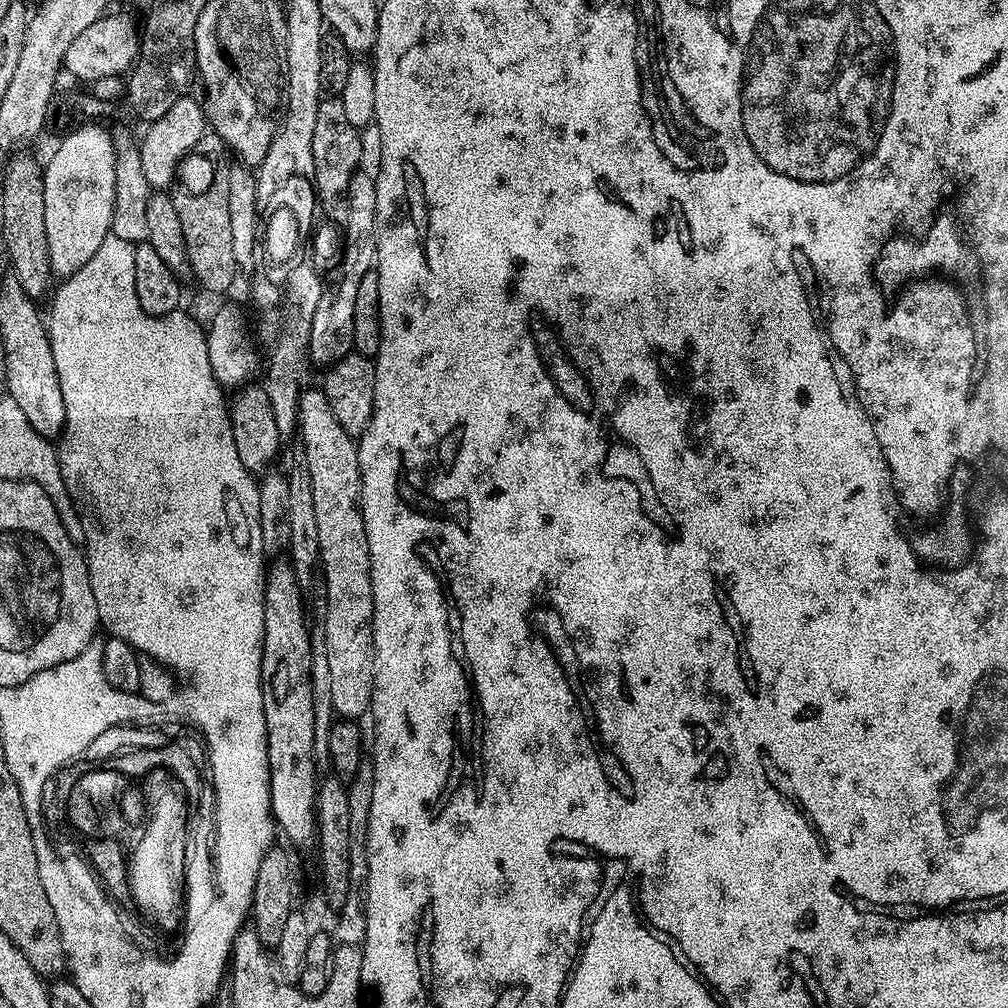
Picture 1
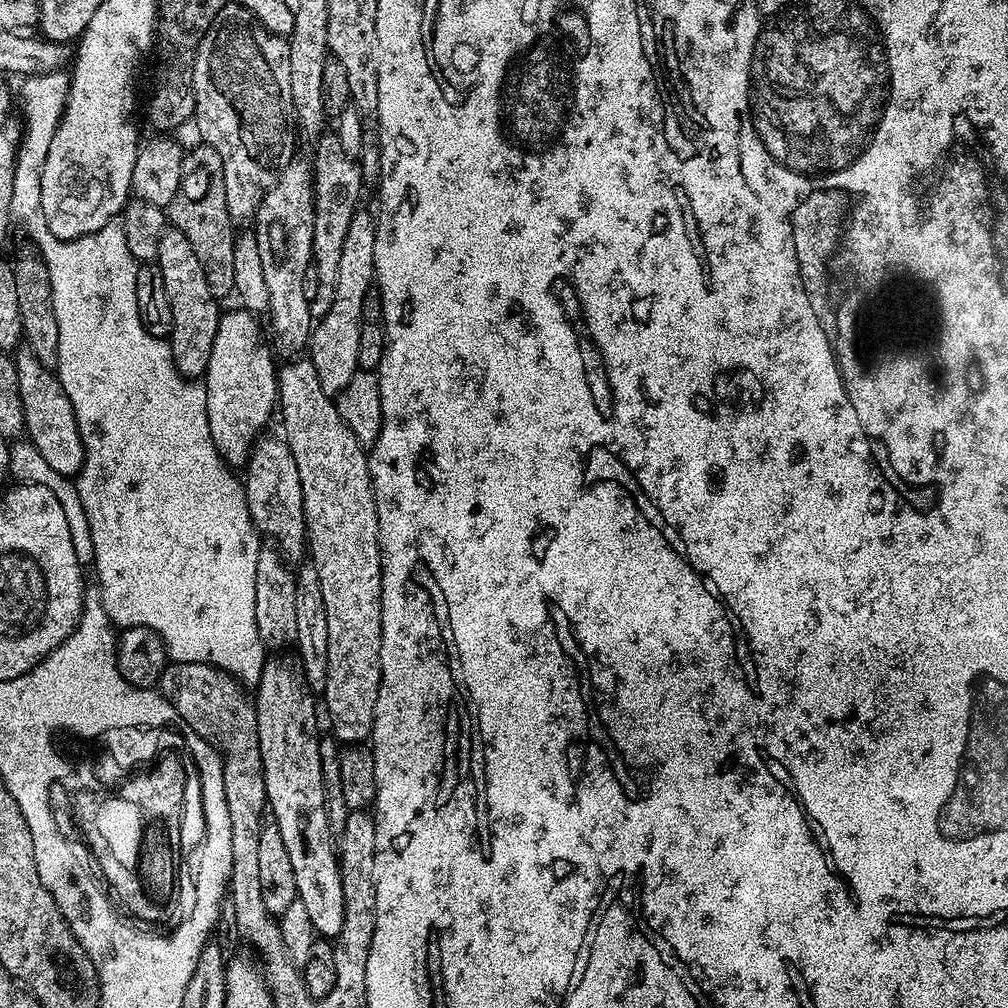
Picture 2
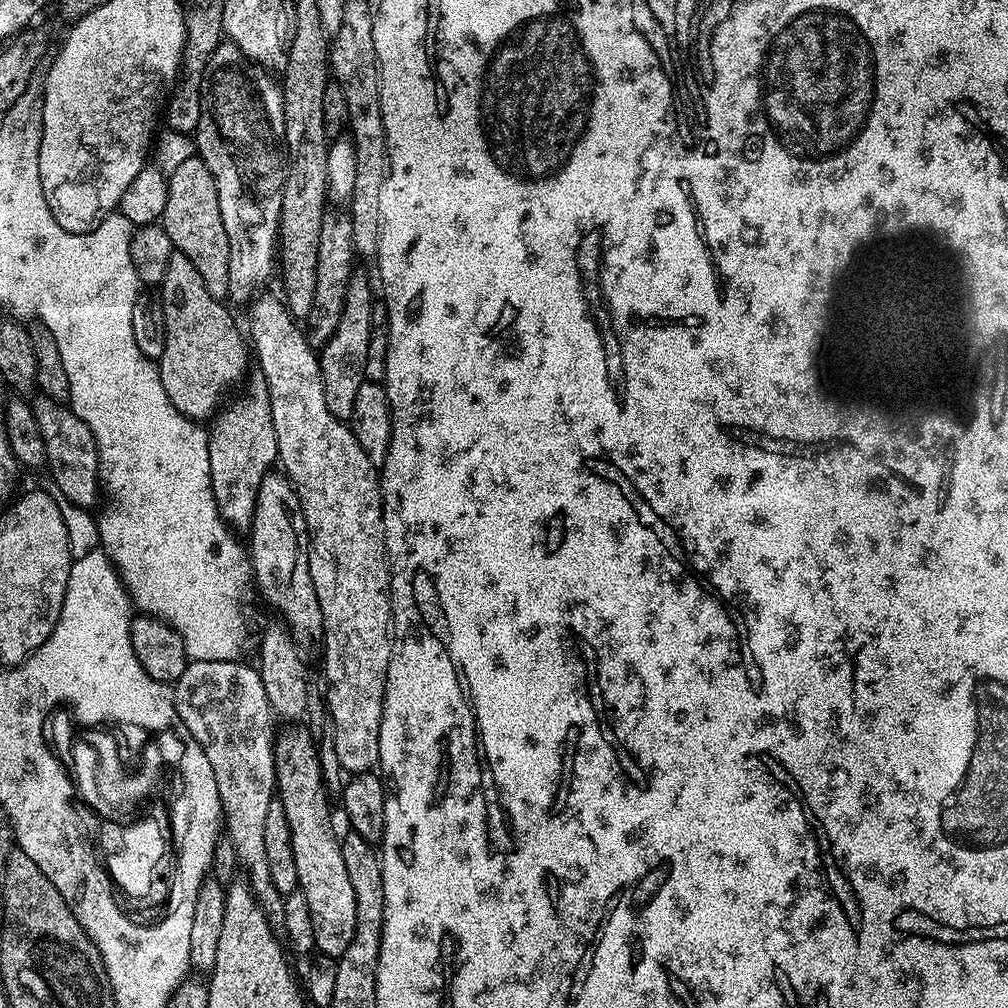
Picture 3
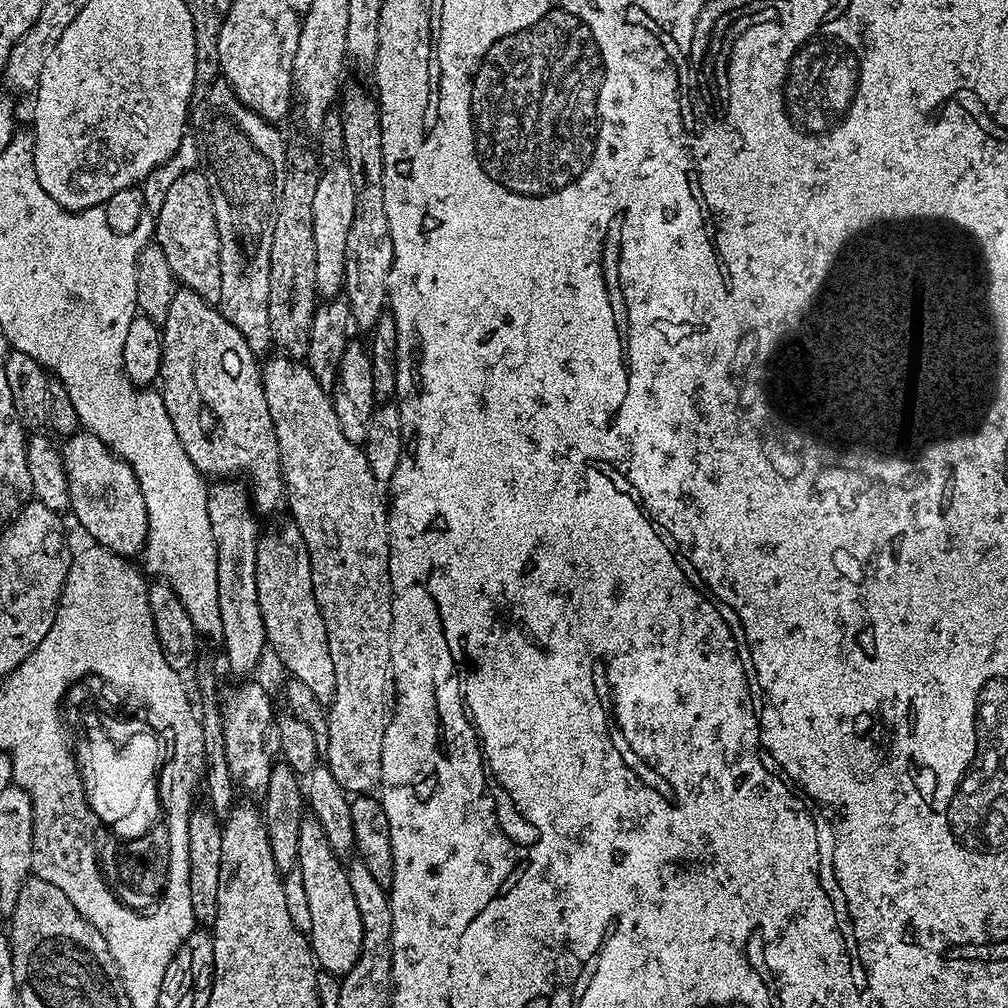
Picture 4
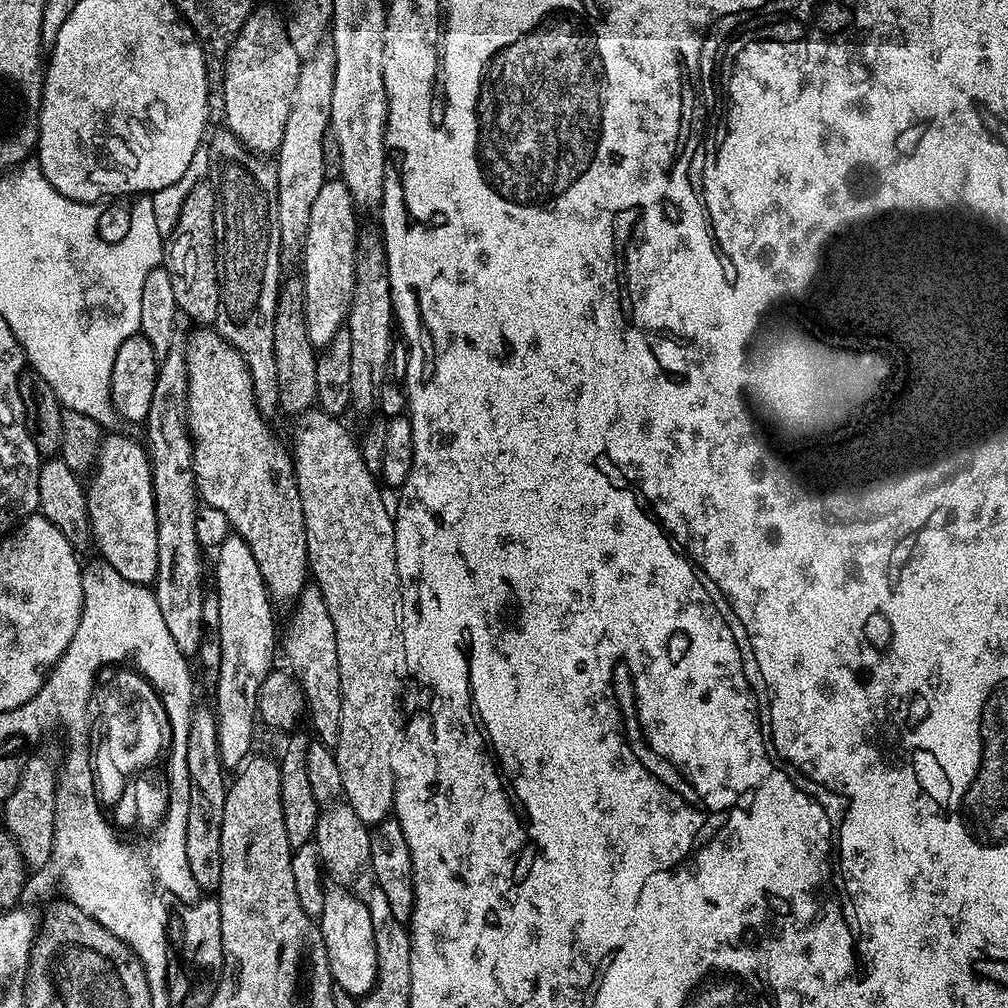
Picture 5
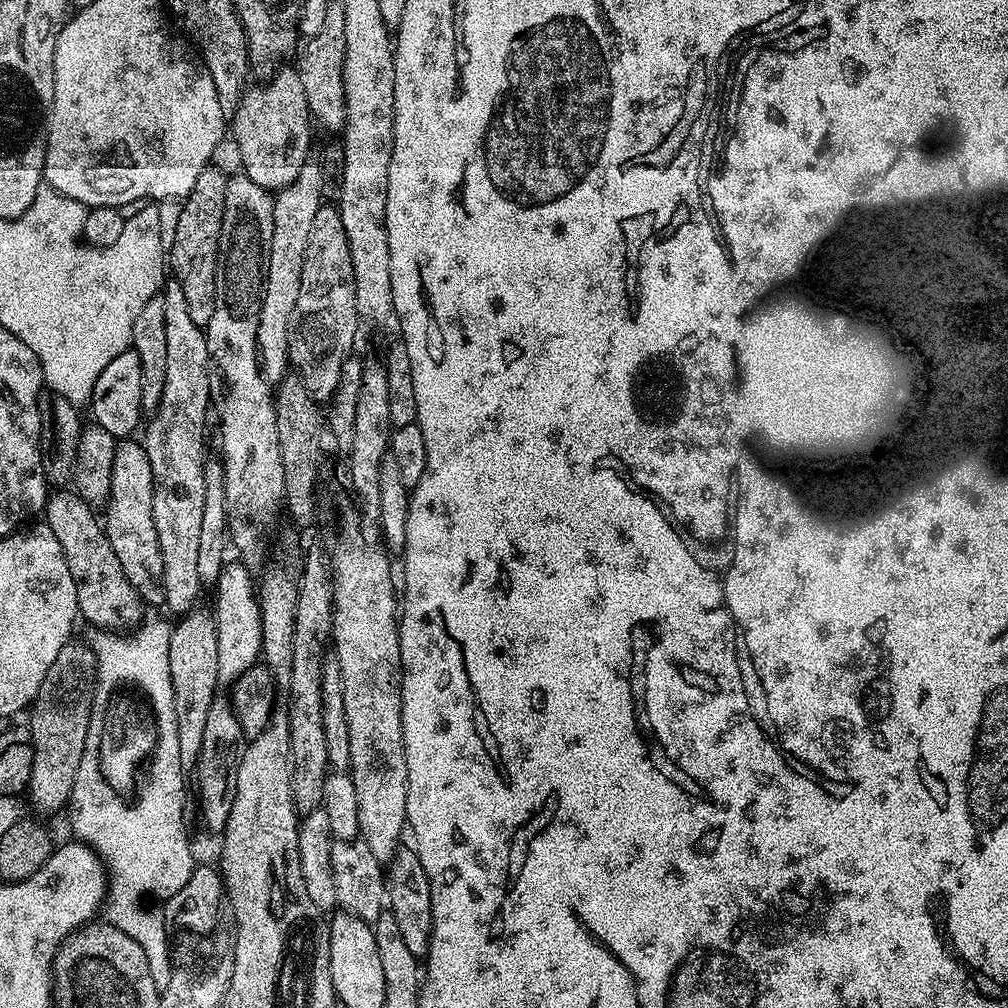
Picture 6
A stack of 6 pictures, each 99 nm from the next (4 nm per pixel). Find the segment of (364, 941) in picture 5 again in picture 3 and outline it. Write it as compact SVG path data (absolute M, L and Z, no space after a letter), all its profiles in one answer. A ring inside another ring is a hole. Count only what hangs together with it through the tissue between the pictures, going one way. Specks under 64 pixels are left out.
M288 726L281 736L279 733L275 737L276 796L282 802L282 810L286 810L286 822L290 822L294 866L298 866L298 891L306 898L306 906L310 906L315 951L340 958L349 951L348 947L353 947L356 939L354 886L350 886L350 874L346 874L346 861L340 849L341 841L332 825L332 808L328 805L330 793L324 786L320 753L316 750L313 733L307 727L300 727L304 726Z

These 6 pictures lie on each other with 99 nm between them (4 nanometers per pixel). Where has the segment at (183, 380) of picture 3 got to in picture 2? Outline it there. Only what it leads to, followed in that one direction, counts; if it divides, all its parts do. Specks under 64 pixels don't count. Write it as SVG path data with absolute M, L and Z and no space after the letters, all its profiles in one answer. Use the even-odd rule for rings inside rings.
M171 226L165 227L162 238L158 238L158 254L154 263L160 269L162 286L166 286L166 298L170 302L172 360L181 376L203 377L210 362L210 346L214 346L214 334L218 334L218 322L222 315L222 308L216 305L219 303L210 294L204 264L198 262L198 254L194 254L194 246L190 246L186 234Z

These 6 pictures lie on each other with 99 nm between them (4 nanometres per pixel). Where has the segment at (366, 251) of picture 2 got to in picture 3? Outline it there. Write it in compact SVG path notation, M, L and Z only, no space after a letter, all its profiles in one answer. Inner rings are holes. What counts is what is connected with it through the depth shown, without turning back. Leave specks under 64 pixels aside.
M353 274L350 286L346 290L346 306L342 310L342 322L338 322L338 330L319 349L320 369L326 390L326 406L330 406L330 414L345 422L351 421L354 410L354 398L358 398L358 386L366 379L366 358L370 350L370 334L372 333L372 284L366 277Z

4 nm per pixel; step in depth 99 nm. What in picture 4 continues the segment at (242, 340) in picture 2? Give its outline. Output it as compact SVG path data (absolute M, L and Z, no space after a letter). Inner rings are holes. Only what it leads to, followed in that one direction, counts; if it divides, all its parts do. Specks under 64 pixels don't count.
M232 478L213 483L208 490L208 513L210 514L210 530L214 530L216 553L219 556L220 613L222 614L224 630L222 645L224 644L224 652L228 655L229 666L240 675L240 678L244 678L247 677L244 676L247 672L255 670L256 663L259 662L264 648L266 652L268 635L264 629L262 610L258 604L258 582L256 581L256 547L262 532L262 527L260 528L259 524L261 521L254 511L254 500L249 489L247 492L240 484L243 483Z

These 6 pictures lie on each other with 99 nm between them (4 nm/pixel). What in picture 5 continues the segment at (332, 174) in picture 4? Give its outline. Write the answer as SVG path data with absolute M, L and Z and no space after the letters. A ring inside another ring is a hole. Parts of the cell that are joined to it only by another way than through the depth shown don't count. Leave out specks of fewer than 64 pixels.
M325 179L322 190L314 198L314 206L310 210L310 226L306 230L304 239L304 317L306 318L306 334L310 338L313 349L320 350L328 345L345 327L350 302L354 294L354 282L356 281L356 215L357 206L350 198L350 190L344 185L343 179Z

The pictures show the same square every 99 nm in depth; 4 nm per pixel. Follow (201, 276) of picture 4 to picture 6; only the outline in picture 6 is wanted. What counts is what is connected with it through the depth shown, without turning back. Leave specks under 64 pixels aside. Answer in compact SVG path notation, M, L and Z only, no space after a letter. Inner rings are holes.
M209 166L198 174L198 182L183 201L184 209L176 220L176 237L170 240L170 268L174 279L186 294L186 310L198 327L207 329L214 318L216 301L216 258L220 254L220 231L222 230L222 206L228 176L218 166Z

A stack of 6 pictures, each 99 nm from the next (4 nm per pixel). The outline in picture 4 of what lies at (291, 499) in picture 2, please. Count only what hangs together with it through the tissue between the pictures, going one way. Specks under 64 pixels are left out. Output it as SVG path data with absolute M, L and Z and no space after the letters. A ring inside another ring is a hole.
M288 522L285 528L276 528L273 532L265 531L260 536L256 547L256 581L258 582L258 604L262 610L264 629L268 635L267 643L276 651L278 659L284 663L284 668L291 679L303 682L310 690L312 700L317 705L331 705L336 694L336 679L334 678L334 658L330 654L330 642L326 634L326 622L320 613L320 607L314 594L312 581L312 563L306 542L302 538L299 526Z

